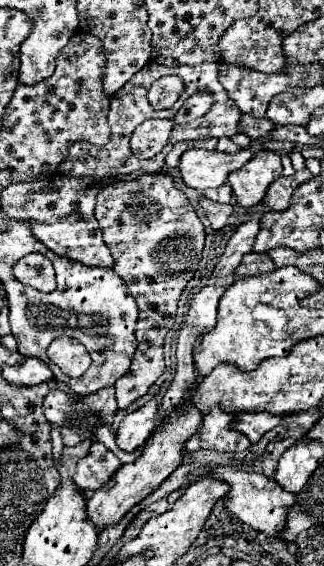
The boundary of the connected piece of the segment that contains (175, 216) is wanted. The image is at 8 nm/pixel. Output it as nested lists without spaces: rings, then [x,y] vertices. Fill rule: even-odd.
[[[155,173],[131,181],[110,183],[101,187],[96,201],[95,217],[113,255],[113,271],[127,283],[127,289],[139,307],[135,327],[137,349],[131,361],[131,371],[121,375],[115,383],[117,405],[119,409],[125,409],[135,399],[143,397],[165,371],[163,339],[175,323],[179,295],[197,271],[205,243],[205,229],[187,197],[173,185],[171,175]]]

